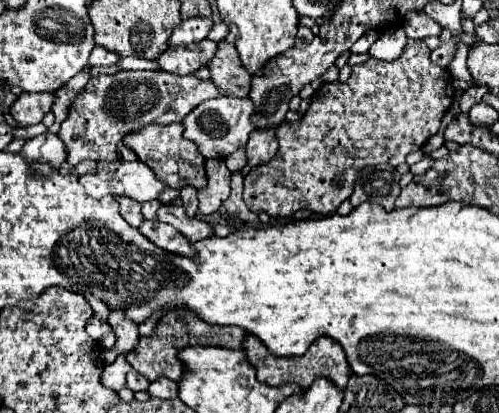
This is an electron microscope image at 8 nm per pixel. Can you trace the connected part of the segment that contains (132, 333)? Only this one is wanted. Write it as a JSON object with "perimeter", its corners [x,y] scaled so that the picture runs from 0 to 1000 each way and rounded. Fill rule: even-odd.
{"perimeter":[[[224,751],[220,770],[216,770],[216,785],[224,789],[228,809],[232,809],[232,833],[228,833],[224,847],[208,847],[208,852],[204,852],[204,872],[208,872],[212,881],[228,877],[236,857],[261,852],[261,843],[273,838],[273,823],[281,823],[277,785],[269,785],[265,775],[253,775],[240,751]]]}

